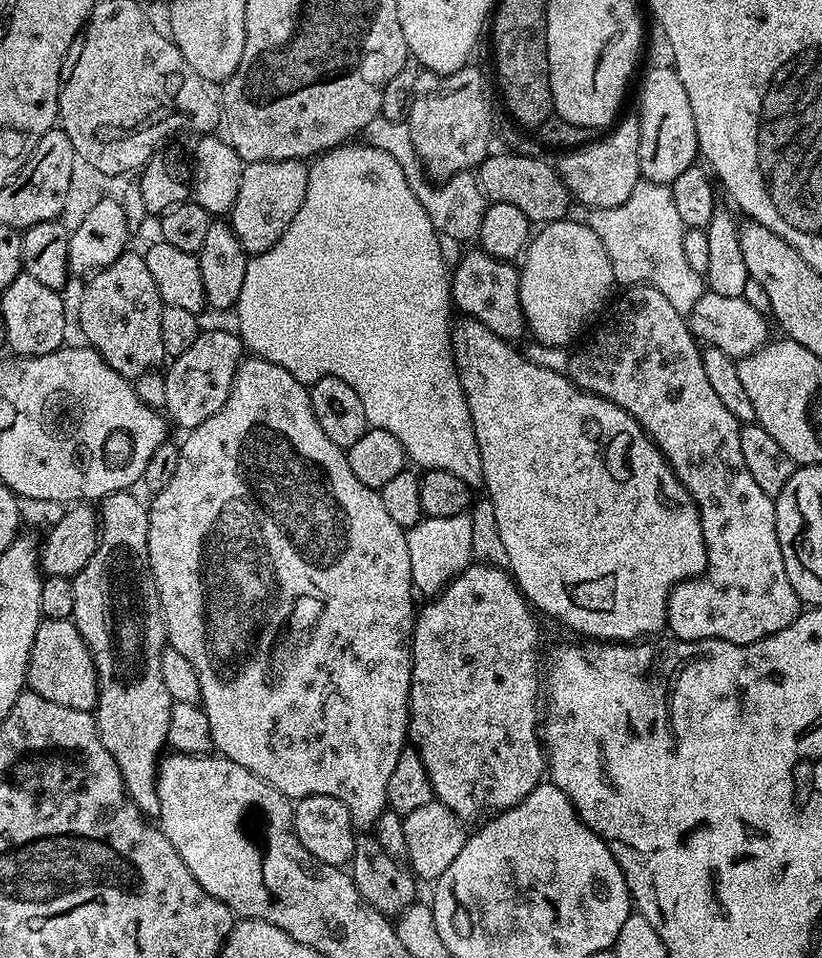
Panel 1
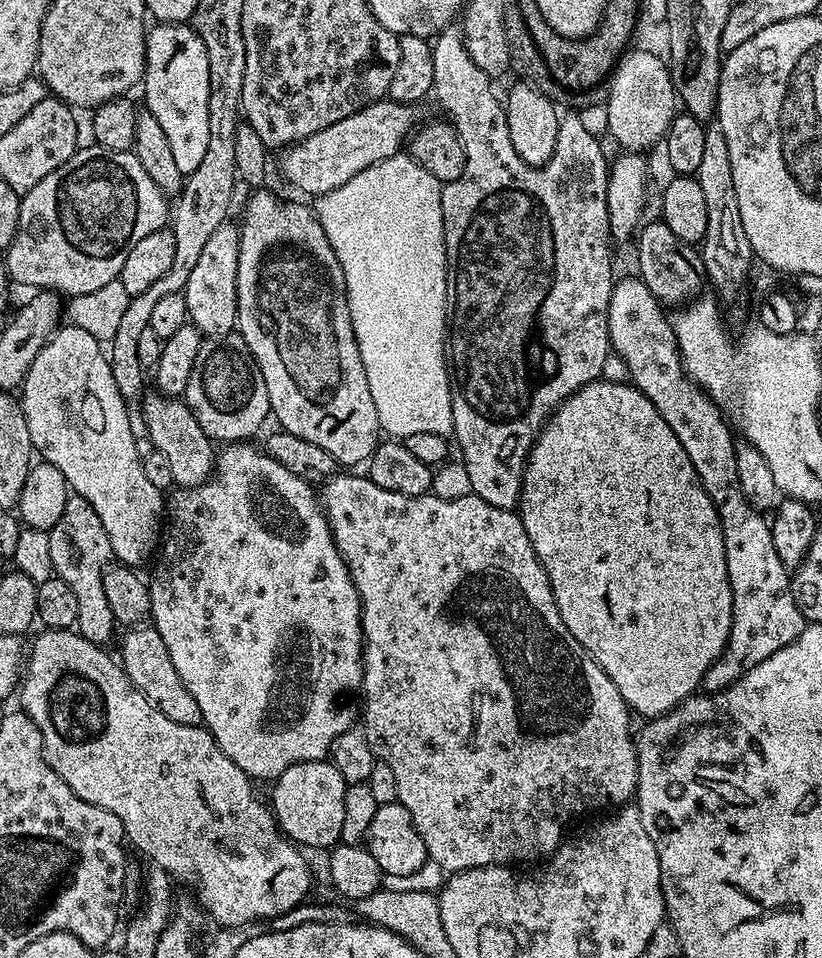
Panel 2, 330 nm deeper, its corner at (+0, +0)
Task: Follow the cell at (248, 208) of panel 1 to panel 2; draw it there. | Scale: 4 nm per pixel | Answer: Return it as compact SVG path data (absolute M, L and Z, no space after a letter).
M226 222L210 234L210 242L202 249L198 263L190 274L190 282L184 287L184 301L188 307L188 319L199 329L201 337L227 336L236 328L238 314L238 248L240 230L235 223Z

